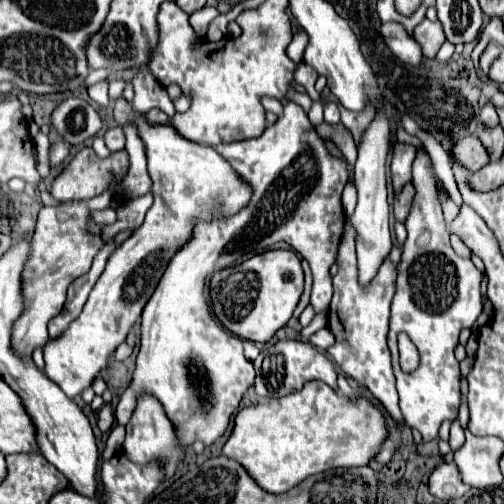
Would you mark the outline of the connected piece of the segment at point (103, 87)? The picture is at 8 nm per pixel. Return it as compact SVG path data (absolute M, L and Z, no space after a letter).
M97 82L93 86L87 88L89 90L89 96L93 102L97 102L101 108L107 108L109 106L109 96L107 96L107 82Z

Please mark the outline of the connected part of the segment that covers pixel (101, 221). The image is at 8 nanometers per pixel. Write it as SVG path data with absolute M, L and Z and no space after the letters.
M111 208L103 211L97 211L93 212L91 220L101 227L105 227L116 222L117 214L116 211Z

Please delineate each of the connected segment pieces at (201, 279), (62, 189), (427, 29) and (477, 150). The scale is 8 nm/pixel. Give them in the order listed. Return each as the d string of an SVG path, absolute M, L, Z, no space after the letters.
M295 102L285 104L283 116L281 116L273 126L267 126L265 132L263 132L259 138L249 138L249 140L245 140L245 142L221 144L221 148L215 148L215 150L237 170L237 174L239 174L239 178L241 178L243 182L249 182L249 186L253 186L253 194L251 194L249 206L245 206L245 210L239 210L237 214L233 214L233 218L211 218L209 222L195 222L195 224L193 224L193 234L189 236L189 242L185 242L185 246L181 246L181 250L177 250L177 254L169 260L169 266L167 266L167 270L163 272L163 276L161 276L161 280L159 280L159 286L155 288L151 300L149 300L147 306L143 308L143 318L141 318L141 348L139 348L139 354L137 354L137 368L135 368L135 374L133 374L133 380L131 380L129 388L121 394L121 400L119 400L117 408L115 408L115 420L117 420L117 424L127 424L127 422L131 420L131 416L133 416L133 408L137 408L139 396L141 396L141 394L151 394L151 396L155 396L155 398L163 404L163 410L165 410L167 418L171 420L171 424L173 424L173 428L175 428L175 434L177 434L177 438L179 438L179 442L181 442L183 446L191 446L191 444L197 442L197 440L201 440L205 446L211 446L217 438L221 438L221 436L225 434L227 426L229 426L231 416L237 412L237 408L239 408L239 404L241 404L241 396L243 396L243 394L253 386L253 382L255 382L253 364L243 356L243 340L239 340L239 338L235 338L231 332L223 330L221 324L217 322L217 318L213 316L213 310L211 310L209 300L207 300L207 298L209 298L209 296L207 296L207 284L205 284L207 276L211 276L217 268L225 268L225 266L237 264L237 260L243 262L243 256L253 256L253 254L257 254L257 252L263 252L263 250L267 250L269 246L273 246L275 242L287 242L287 244L289 244L293 250L297 250L297 252L309 262L309 266L311 266L311 272L313 272L311 304L313 304L315 312L321 312L321 310L325 310L325 308L329 306L331 296L333 296L333 282L331 282L333 278L331 278L329 268L331 268L331 266L335 264L335 260L337 260L337 246L339 246L339 242L341 242L343 220L345 220L345 212L343 212L343 204L341 204L341 192L343 192L343 188L345 188L345 184L347 184L347 164L345 164L345 158L337 158L337 156L331 154L331 150L327 148L327 140L317 134L317 130L313 128L313 124L309 122L307 114L303 112L303 108L301 108L299 104L295 104Z
M85 146L81 152L77 152L77 156L69 162L69 166L55 178L51 194L53 198L57 198L59 202L69 202L69 200L87 200L87 198L95 198L103 192L111 192L111 196L119 202L127 202L129 190L123 188L123 180L127 176L129 170L129 154L127 150L119 150L119 152L111 152L107 158L99 158L91 146Z
M427 18L413 30L413 38L421 44L423 54L427 58L435 58L439 48L441 48L441 44L445 42L445 34L441 30L441 22L439 20L431 22Z
M467 136L461 142L457 142L453 154L463 166L467 166L473 172L481 170L481 166L489 162L489 150L485 150L485 146L477 136Z

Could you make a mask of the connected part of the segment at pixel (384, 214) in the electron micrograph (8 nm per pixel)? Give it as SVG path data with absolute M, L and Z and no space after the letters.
M381 114L369 124L361 138L359 156L355 162L355 188L357 188L357 206L351 214L351 226L357 234L357 270L359 270L359 284L365 288L369 280L377 276L381 262L391 252L391 232L389 232L389 204L387 204L387 180L385 180L385 158L389 150L391 138L391 124Z

